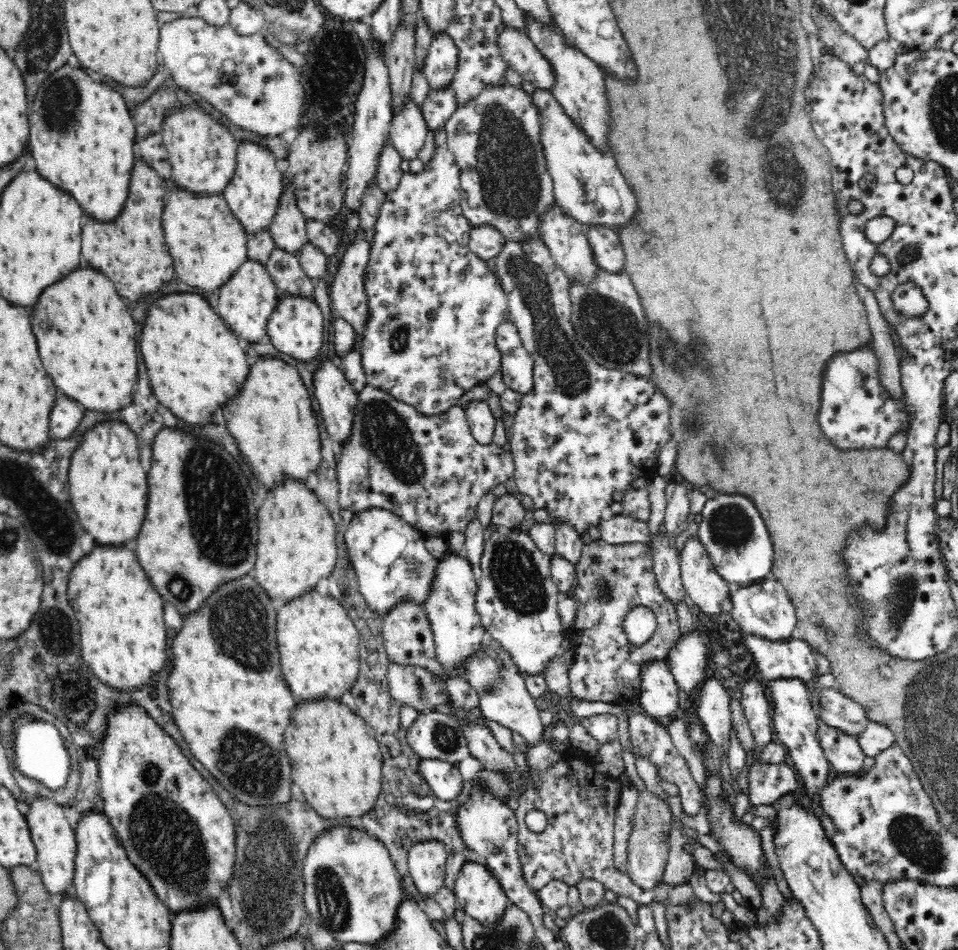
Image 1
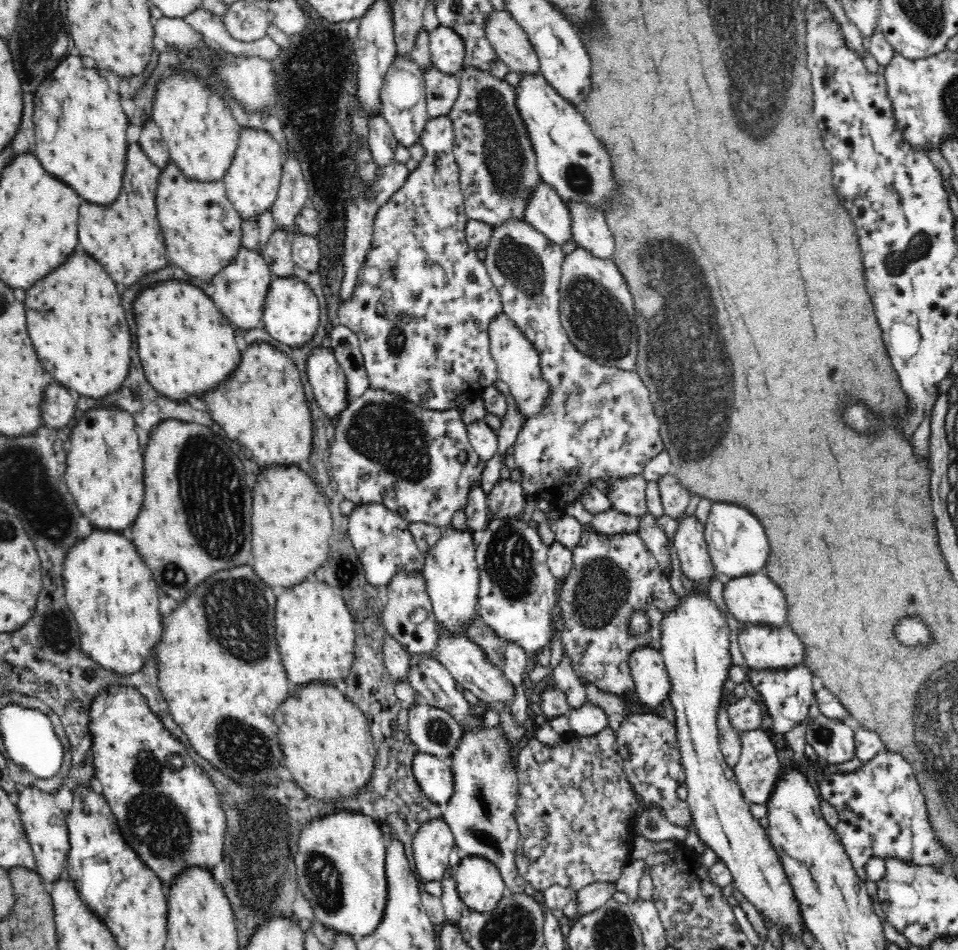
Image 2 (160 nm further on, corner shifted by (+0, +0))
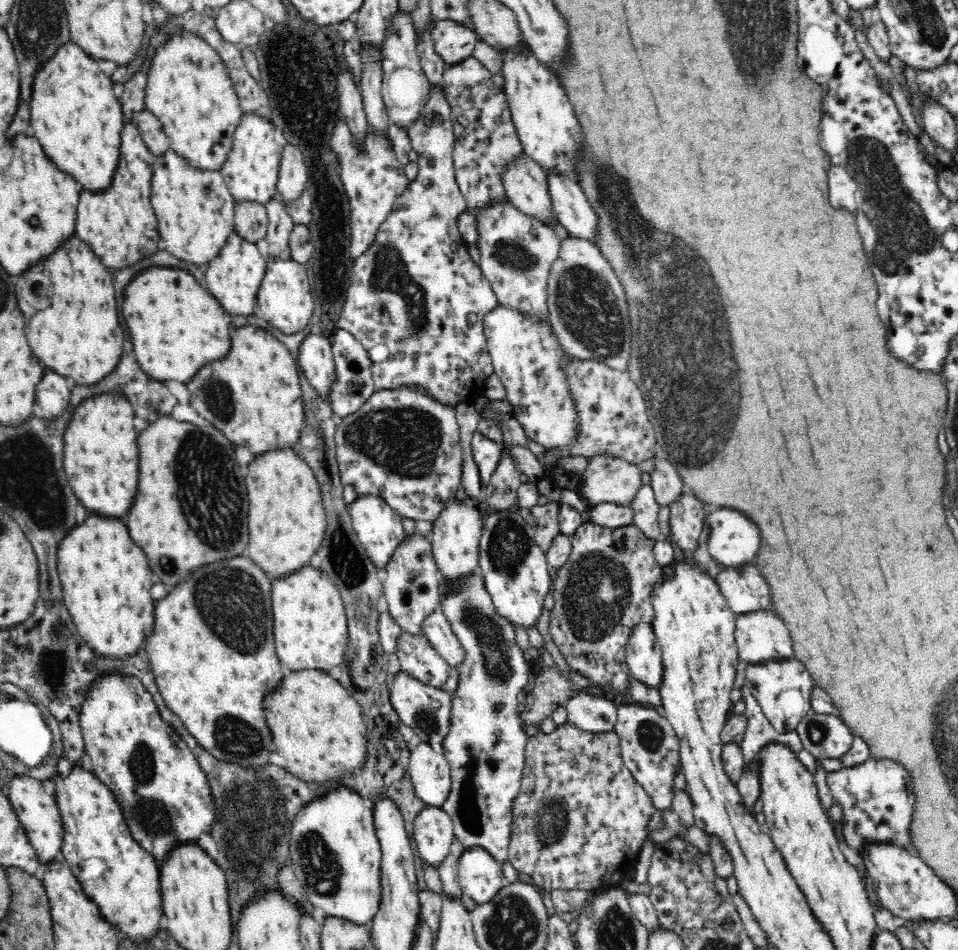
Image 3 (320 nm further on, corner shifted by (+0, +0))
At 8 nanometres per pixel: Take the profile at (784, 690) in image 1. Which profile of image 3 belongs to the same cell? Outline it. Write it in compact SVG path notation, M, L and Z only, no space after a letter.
M796 658L768 661L758 665L748 664L745 680L745 685L756 697L758 704L762 707L762 711L776 732L795 731L804 716L814 713L811 701L814 682L803 662Z

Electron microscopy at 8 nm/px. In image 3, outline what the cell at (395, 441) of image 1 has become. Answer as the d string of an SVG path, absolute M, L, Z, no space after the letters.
M421 388L374 391L357 411L342 417L334 431L335 459L343 486L352 486L358 498L377 496L402 518L434 522L462 488L463 461L455 407L432 400Z

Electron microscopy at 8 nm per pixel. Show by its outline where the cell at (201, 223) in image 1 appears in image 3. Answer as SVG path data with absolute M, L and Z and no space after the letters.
M170 150L156 157L156 160L151 198L158 216L158 230L162 240L160 248L174 258L205 270L229 242L230 236L236 233L236 202L220 172L192 168L185 159Z

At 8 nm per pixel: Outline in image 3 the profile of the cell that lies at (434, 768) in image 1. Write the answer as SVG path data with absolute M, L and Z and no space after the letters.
M421 742L411 751L407 772L417 795L427 805L441 808L451 791L451 768L444 754L438 754L429 744Z

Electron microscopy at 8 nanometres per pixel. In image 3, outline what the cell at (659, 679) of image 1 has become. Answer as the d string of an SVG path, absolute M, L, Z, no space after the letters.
M642 623L633 629L626 648L625 664L636 681L659 690L664 681L664 664L653 628L651 624Z

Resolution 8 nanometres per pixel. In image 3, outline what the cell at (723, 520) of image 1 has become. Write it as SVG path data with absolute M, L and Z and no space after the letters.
M726 507L715 508L715 511L706 515L705 518L711 529L708 540L708 552L720 568L746 567L756 560L762 540L760 540L760 528L752 520L748 520L742 512Z

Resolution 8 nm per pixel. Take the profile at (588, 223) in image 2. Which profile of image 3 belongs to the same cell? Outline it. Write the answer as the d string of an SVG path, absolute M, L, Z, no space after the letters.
M546 171L553 200L554 211L561 224L572 238L581 238L595 244L600 236L598 213L579 185L565 176Z

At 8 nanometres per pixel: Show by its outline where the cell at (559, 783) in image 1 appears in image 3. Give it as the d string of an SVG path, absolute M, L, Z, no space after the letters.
M566 722L566 724L556 727L550 733L544 733L538 729L528 734L524 758L525 765L522 773L521 788L517 798L514 800L513 806L513 831L512 836L510 836L508 852L509 861L512 862L512 866L520 874L530 876L535 885L544 890L548 890L548 892L554 889L582 889L588 892L592 890L601 891L605 888L618 886L634 870L640 848L647 838L646 825L648 823L648 817L652 815L652 812L656 811L652 806L650 797L633 779L631 772L624 764L617 732L614 730L610 732L591 733L580 730L571 722Z

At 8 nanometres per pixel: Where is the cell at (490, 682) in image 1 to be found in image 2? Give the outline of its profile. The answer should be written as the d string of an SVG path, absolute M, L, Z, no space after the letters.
M441 631L438 634L440 634L437 646L438 661L450 672L454 680L460 682L464 689L470 690L486 705L498 702L509 706L508 704L516 698L516 686L506 678L506 674L499 666L490 661L490 657L486 657L482 647L466 635L446 635Z

